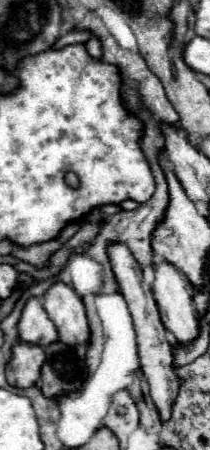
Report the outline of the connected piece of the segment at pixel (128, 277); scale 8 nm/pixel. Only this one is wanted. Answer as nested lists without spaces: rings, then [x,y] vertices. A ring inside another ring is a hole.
[[[112,242],[108,244],[108,258],[112,264],[112,272],[116,276],[116,282],[120,280],[120,294],[124,296],[132,320],[134,320],[134,330],[138,336],[138,356],[140,356],[140,372],[148,384],[148,396],[152,398],[156,410],[160,412],[162,420],[170,418],[170,408],[174,402],[174,396],[178,396],[178,384],[180,380],[174,376],[174,362],[172,362],[172,344],[166,338],[166,328],[160,320],[154,296],[150,286],[142,278],[142,268],[136,262],[134,254],[128,250],[126,244],[122,242]]]

